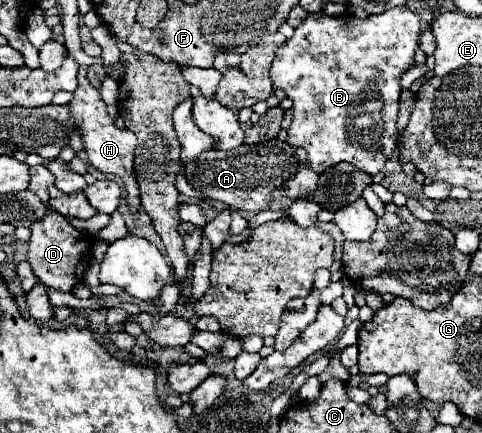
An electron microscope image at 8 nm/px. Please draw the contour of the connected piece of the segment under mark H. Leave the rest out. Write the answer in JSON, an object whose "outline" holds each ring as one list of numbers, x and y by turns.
{"outline":[[81,66,79,68,79,88,73,92,73,100,69,102,71,108,71,118,75,122,75,128,79,128,83,132,83,144,85,144,85,152,89,156,89,162,103,174,113,174,119,176,125,184,125,192,127,192,127,206,131,214,137,214,141,208,141,200,139,200,139,184,135,180,135,172,133,172,133,150,137,144,137,138,133,132,121,132,115,126,115,120,109,116,107,106,99,94,99,90,95,90,89,80,87,80,87,68]]}

